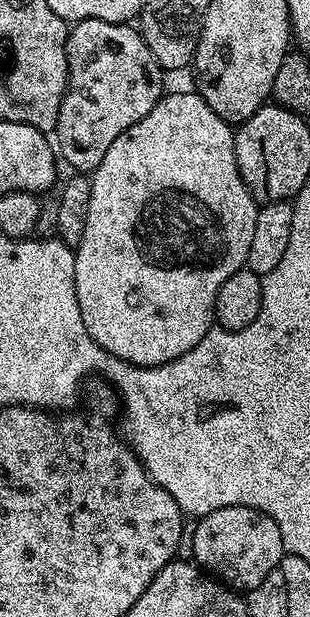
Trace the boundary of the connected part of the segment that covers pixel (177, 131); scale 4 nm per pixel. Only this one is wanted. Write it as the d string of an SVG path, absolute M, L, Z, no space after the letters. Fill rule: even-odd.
M199 92L192 94L165 93L138 124L126 128L114 144L102 156L102 164L91 171L92 187L90 188L90 208L86 212L86 232L82 232L82 241L75 247L76 263L74 264L74 292L78 292L78 308L82 308L82 324L86 324L86 332L106 352L118 356L135 366L161 366L170 360L178 360L190 348L202 340L209 330L213 329L216 316L216 297L218 288L234 276L234 272L245 269L250 243L254 237L254 220L258 203L246 188L242 176L238 172L236 159L236 136L233 127L206 104Z

